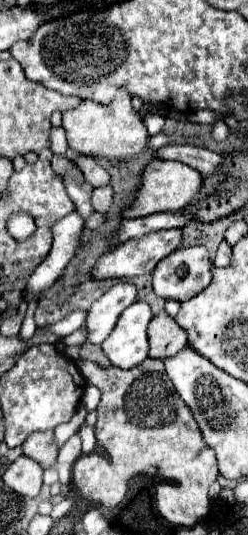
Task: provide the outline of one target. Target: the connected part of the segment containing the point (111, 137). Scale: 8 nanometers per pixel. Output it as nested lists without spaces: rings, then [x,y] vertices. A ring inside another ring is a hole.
[[[124,89],[110,105],[98,105],[90,99],[84,99],[82,105],[64,113],[62,127],[66,131],[68,147],[72,151],[86,157],[106,157],[108,161],[128,161],[140,157],[148,141],[146,127],[142,119],[132,111],[130,97]]]

